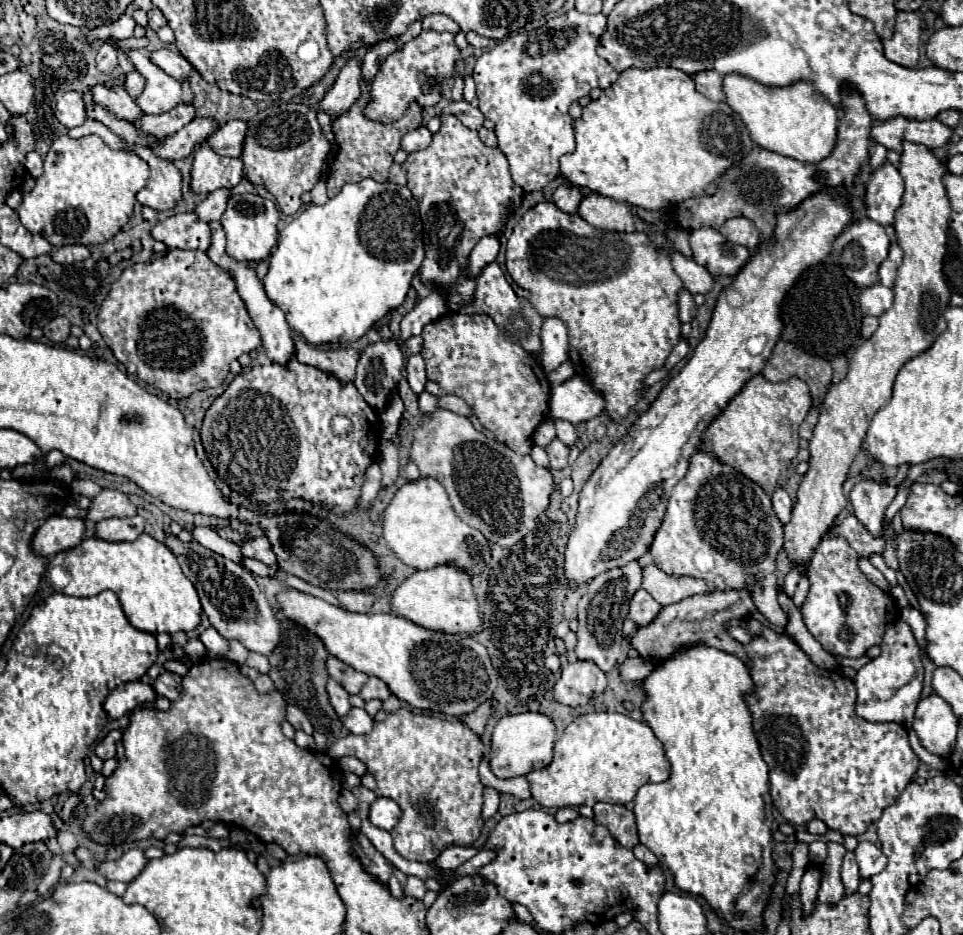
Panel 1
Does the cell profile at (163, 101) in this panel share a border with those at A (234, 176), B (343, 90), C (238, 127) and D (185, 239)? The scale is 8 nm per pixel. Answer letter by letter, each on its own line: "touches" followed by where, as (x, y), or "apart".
A: apart
B: apart
C: apart
D: apart

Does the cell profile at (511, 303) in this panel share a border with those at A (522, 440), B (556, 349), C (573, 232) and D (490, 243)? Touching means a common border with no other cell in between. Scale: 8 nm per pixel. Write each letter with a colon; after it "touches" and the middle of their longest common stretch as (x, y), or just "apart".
A: touches (501, 331)
B: touches (540, 338)
C: touches (535, 309)
D: touches (484, 266)

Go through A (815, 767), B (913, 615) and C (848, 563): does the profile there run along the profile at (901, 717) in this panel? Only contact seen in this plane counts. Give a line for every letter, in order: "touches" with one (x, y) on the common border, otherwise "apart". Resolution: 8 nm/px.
A: touches (867, 719)
B: touches (912, 633)
C: touches (884, 629)

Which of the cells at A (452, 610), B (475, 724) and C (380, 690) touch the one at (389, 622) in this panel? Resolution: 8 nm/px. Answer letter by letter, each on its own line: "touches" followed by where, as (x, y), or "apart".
A: touches (428, 627)
B: touches (475, 707)
C: touches (382, 681)

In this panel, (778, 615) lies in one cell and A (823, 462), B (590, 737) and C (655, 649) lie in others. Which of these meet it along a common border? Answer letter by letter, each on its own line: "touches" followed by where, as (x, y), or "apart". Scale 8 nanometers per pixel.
A: touches (783, 536)
B: apart
C: touches (740, 588)

